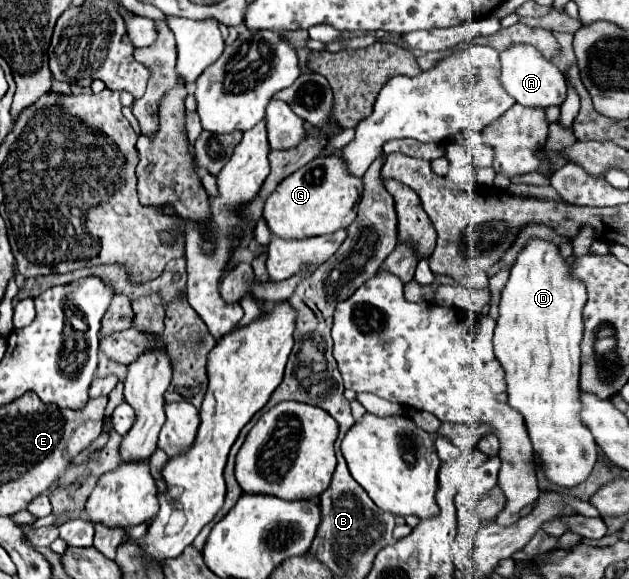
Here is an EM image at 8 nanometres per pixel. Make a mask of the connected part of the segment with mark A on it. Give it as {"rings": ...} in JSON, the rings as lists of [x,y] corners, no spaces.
{"rings":[[[515,43],[499,53],[501,61],[501,73],[499,83],[505,85],[505,91],[521,105],[527,107],[549,107],[549,105],[561,105],[567,93],[565,77],[559,71],[557,65],[553,65],[547,57],[543,57],[541,51],[537,51],[533,45],[527,43]]]}

